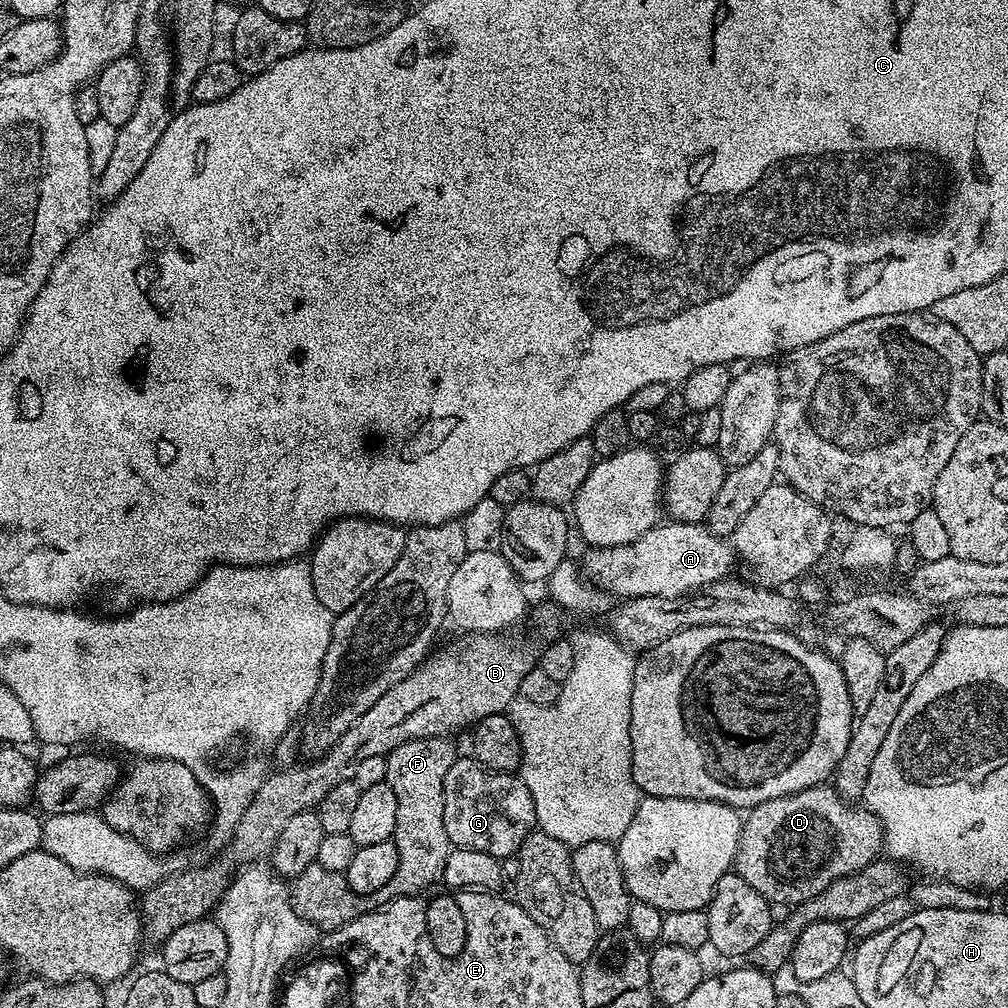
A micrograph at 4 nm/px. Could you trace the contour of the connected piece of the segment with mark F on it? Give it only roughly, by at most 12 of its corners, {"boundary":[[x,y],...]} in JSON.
{"boundary":[[451,739],[402,742],[386,757],[398,798],[398,870],[374,894],[336,888],[320,864],[290,884],[321,933],[437,883]]}

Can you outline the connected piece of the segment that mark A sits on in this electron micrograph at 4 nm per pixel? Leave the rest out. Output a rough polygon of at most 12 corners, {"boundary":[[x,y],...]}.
{"boundary":[[661,522],[589,547],[582,575],[609,597],[695,594],[738,557],[704,524]]}

